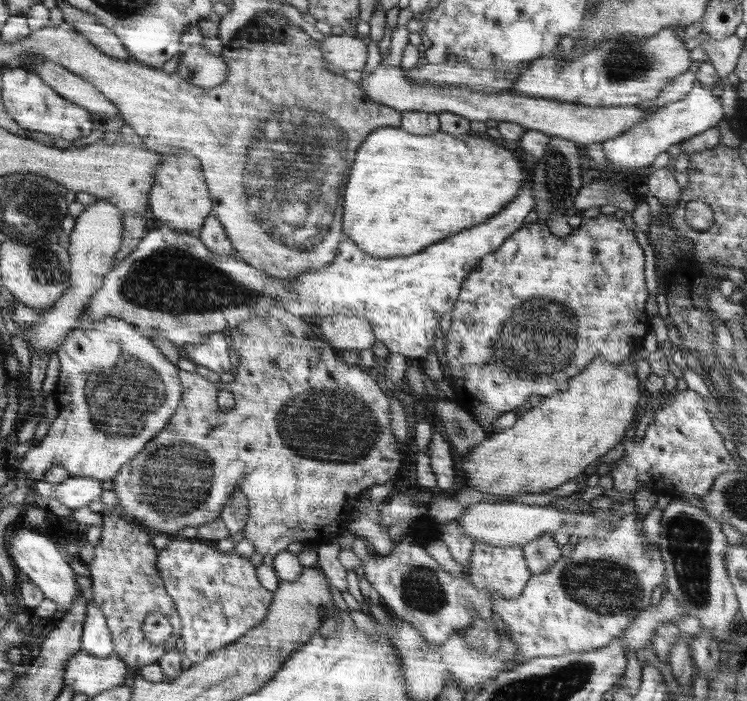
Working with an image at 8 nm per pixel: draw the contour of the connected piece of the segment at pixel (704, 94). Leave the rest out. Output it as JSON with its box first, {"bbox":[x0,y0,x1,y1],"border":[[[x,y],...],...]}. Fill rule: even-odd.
{"bbox":[600,82,725,172],"border":[[[695,82],[684,99],[655,107],[655,110],[651,110],[639,124],[629,128],[621,136],[600,143],[612,169],[620,172],[632,171],[637,168],[652,167],[656,156],[666,151],[672,144],[689,140],[705,130],[716,127],[725,119],[721,98],[712,95],[708,88]]]}

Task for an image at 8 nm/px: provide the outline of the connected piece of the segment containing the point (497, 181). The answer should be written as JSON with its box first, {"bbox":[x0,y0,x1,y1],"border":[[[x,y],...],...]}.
{"bbox":[345,127,524,258],"border":[[[382,127],[381,129],[373,130],[372,133],[363,142],[361,148],[357,150],[357,156],[354,161],[354,174],[350,172],[350,184],[346,183],[346,220],[345,220],[345,234],[346,238],[354,238],[354,244],[362,246],[362,250],[366,250],[372,256],[380,256],[380,258],[388,258],[394,256],[408,256],[414,252],[422,252],[426,246],[440,242],[448,236],[454,236],[462,230],[468,230],[472,226],[478,226],[482,222],[486,222],[488,218],[492,218],[494,214],[500,212],[500,208],[504,208],[506,204],[514,202],[518,198],[518,192],[522,188],[524,182],[524,172],[520,162],[514,158],[514,154],[506,148],[500,148],[498,144],[494,144],[492,140],[482,140],[482,138],[490,138],[486,136],[453,136],[453,134],[438,131],[430,136],[418,136],[417,134],[410,134],[401,127]]]}

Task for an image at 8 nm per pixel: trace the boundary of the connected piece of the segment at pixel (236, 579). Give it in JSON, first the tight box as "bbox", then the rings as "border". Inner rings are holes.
{"bbox":[158,538,273,664],"border":[[[200,538],[173,540],[159,554],[158,568],[165,583],[165,589],[173,598],[178,614],[182,617],[184,651],[181,655],[193,664],[200,664],[206,658],[210,658],[210,654],[233,645],[233,642],[240,640],[268,616],[273,602],[273,592],[266,590],[258,582],[254,566],[250,564],[248,557],[242,557],[235,551],[225,553],[218,551],[216,547],[210,548],[208,544],[202,544]]]}

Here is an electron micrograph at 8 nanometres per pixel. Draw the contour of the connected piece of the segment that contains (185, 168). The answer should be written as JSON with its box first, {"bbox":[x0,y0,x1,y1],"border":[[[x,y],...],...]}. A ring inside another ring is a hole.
{"bbox":[148,148,213,234],"border":[[[181,148],[172,154],[158,153],[163,156],[163,162],[156,166],[152,174],[154,183],[150,189],[148,205],[152,211],[151,219],[154,224],[198,234],[213,210],[213,199],[210,198],[209,186],[206,186],[206,179],[202,174],[201,159]]]}

